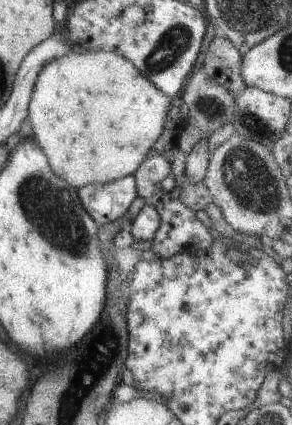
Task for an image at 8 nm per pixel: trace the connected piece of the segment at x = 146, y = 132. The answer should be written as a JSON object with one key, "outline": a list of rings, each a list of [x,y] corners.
{"outline":[[[71,51],[41,66],[28,102],[26,118],[33,130],[33,139],[47,157],[53,174],[78,189],[94,182],[105,184],[132,176],[149,151],[153,151],[153,144],[163,130],[167,108],[173,103],[171,98],[157,90],[157,86],[141,76],[129,60],[113,51],[83,54]]]}

